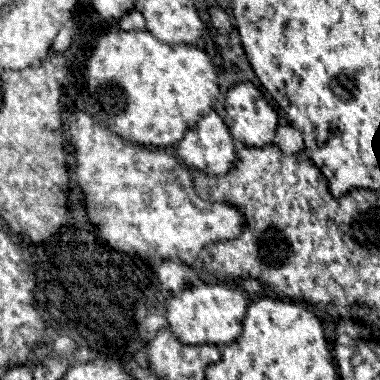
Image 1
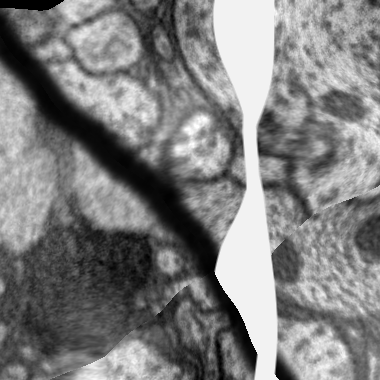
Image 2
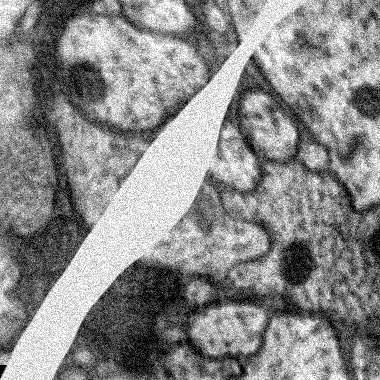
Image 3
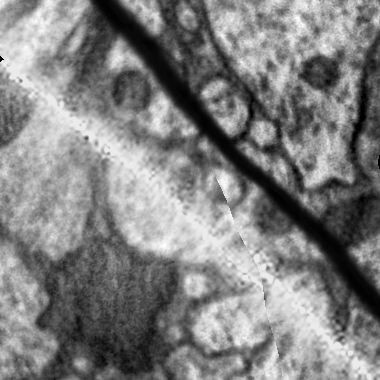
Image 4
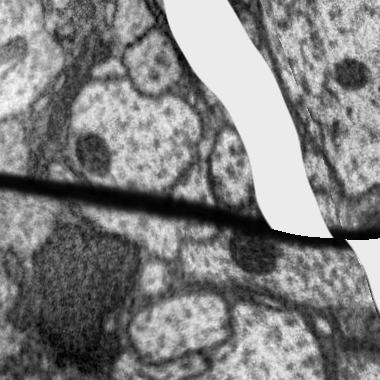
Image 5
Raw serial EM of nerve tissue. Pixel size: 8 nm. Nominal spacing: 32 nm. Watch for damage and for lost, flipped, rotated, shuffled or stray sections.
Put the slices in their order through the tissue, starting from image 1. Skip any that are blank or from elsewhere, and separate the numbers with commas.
1, 3, 4, 2, 5

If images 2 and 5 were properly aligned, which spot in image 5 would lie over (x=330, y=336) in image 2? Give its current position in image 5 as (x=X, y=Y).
(x=301, y=326)

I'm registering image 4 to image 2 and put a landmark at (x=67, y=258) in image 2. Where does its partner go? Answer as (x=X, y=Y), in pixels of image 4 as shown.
(x=108, y=268)

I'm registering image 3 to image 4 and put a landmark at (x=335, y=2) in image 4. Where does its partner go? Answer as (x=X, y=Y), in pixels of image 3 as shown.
(x=379, y=31)

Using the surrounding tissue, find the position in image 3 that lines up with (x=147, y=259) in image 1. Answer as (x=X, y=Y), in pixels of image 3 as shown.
(x=174, y=276)

